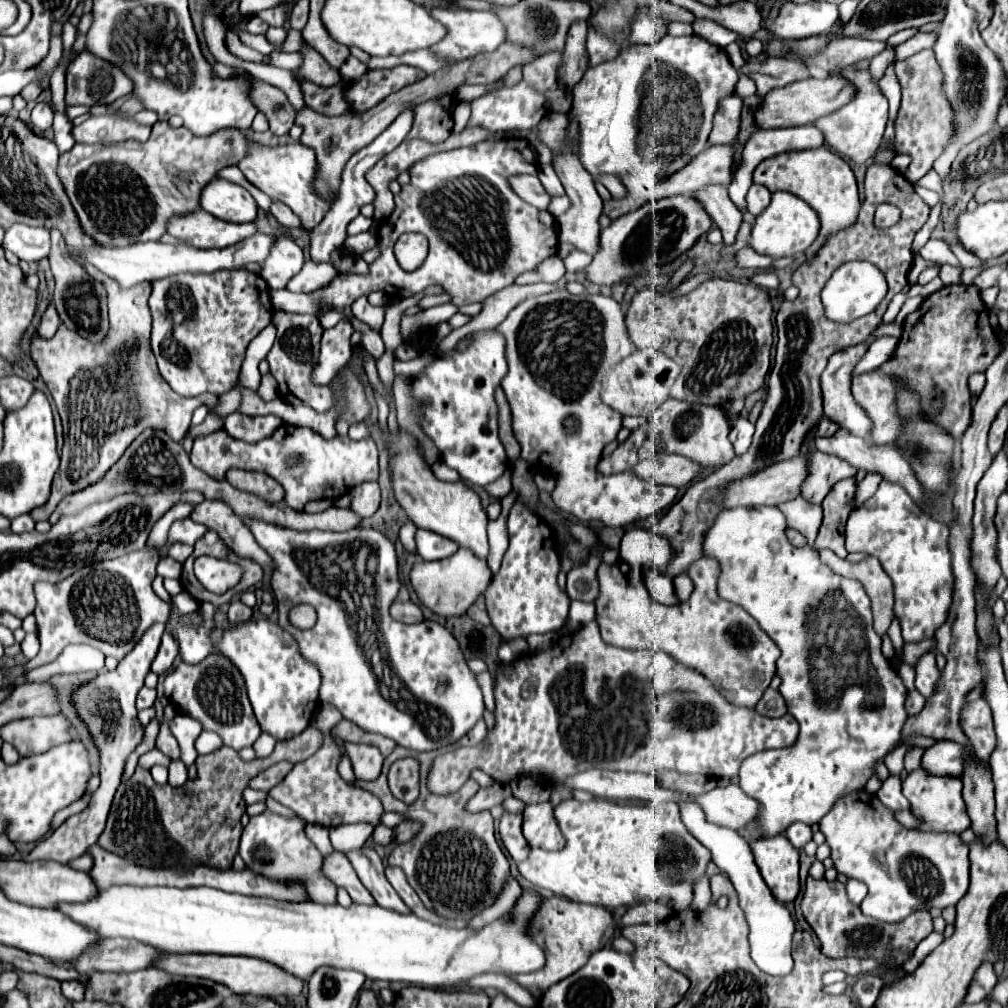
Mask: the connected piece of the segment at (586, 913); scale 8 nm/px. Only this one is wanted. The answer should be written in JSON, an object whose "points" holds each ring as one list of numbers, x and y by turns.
{"points":[[556,896,546,898,542,900,540,908,534,912,534,920,528,922,528,932,532,940,546,954,546,966,536,972,514,974,510,978,516,980,520,986,524,986,536,1000,540,1000,552,984,568,978,578,968,582,968,592,952,608,946,610,938,614,936,614,928,616,928,616,918,606,908,598,908,592,904,578,904]]}

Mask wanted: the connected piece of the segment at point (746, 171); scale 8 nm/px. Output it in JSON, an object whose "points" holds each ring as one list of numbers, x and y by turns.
{"points":[[808,124,808,126,796,126,796,128,756,130,756,132,748,138,748,142,746,142,746,146,744,146,744,150,742,150,742,158,740,158,740,162,738,162,736,168,734,168,734,180,732,180,732,184,728,186,730,200,732,200,740,210,744,210,744,206,746,206,746,192,748,192,748,188,752,186,752,172,754,172,754,168,756,168,758,162,762,162,762,160,766,160,766,158,772,158,772,156,776,156,776,154,782,154,782,152,818,148,818,146,822,146,822,144,824,144,822,132,818,132,818,128,814,128,814,126,810,126,810,124]]}

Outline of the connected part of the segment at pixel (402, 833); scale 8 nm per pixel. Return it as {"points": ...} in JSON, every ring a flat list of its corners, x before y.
{"points":[[404,820,404,822,400,822,400,824,394,828,394,840,396,840,396,842,406,842,406,840,410,840,418,830,420,830,420,824,418,824,418,822,414,822,414,820]]}

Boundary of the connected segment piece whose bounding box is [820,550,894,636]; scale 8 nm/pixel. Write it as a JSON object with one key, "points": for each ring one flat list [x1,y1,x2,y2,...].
{"points":[[820,550,820,560,826,566,830,566,834,572,838,572,846,578,854,578,866,588,866,592,872,600,874,630,880,636,884,636,892,618,894,618,894,612,892,612,894,596,892,596,892,580,882,570,882,564,878,562,878,558,866,556,864,560,852,564,848,560,834,556,834,552,830,552,830,550]]}

